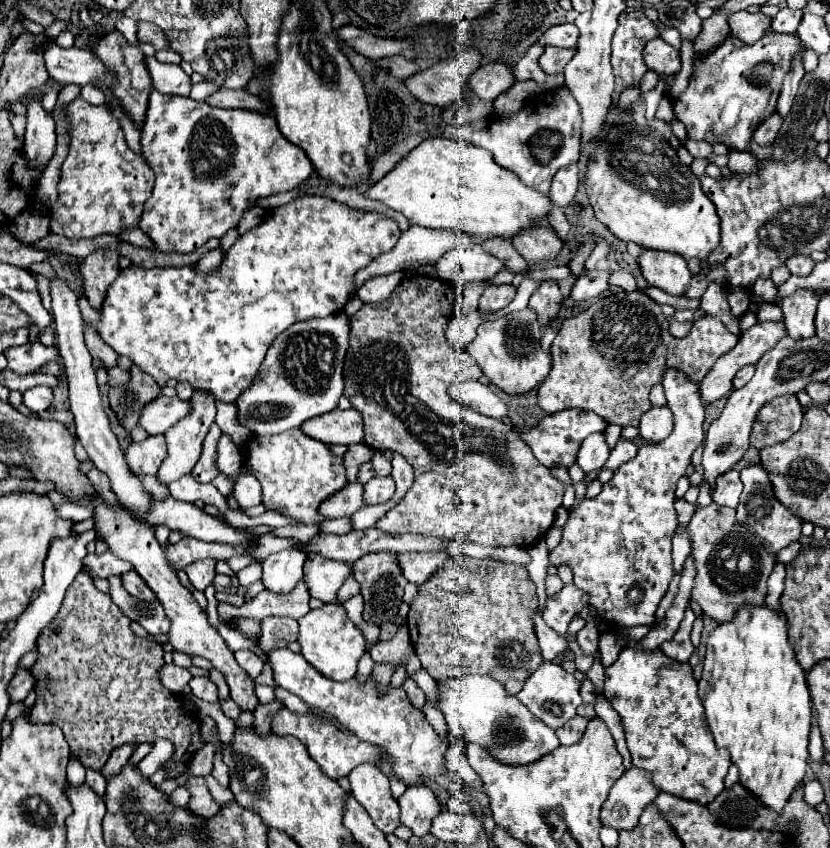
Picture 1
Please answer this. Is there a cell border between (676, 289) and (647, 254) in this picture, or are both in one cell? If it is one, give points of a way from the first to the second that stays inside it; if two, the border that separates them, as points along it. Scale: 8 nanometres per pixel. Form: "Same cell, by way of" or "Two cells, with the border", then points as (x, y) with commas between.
Same cell, by way of (658, 265)

